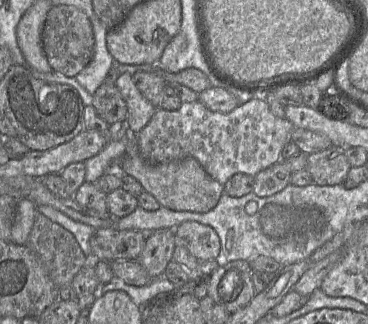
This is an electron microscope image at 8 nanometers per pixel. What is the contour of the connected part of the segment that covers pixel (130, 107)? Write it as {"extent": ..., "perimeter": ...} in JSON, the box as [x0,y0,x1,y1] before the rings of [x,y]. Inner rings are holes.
{"extent":[115,74,157,135],"perimeter":[[[120,74],[115,85],[127,104],[126,121],[130,134],[136,135],[150,121],[157,108],[142,95],[131,74]]]}

